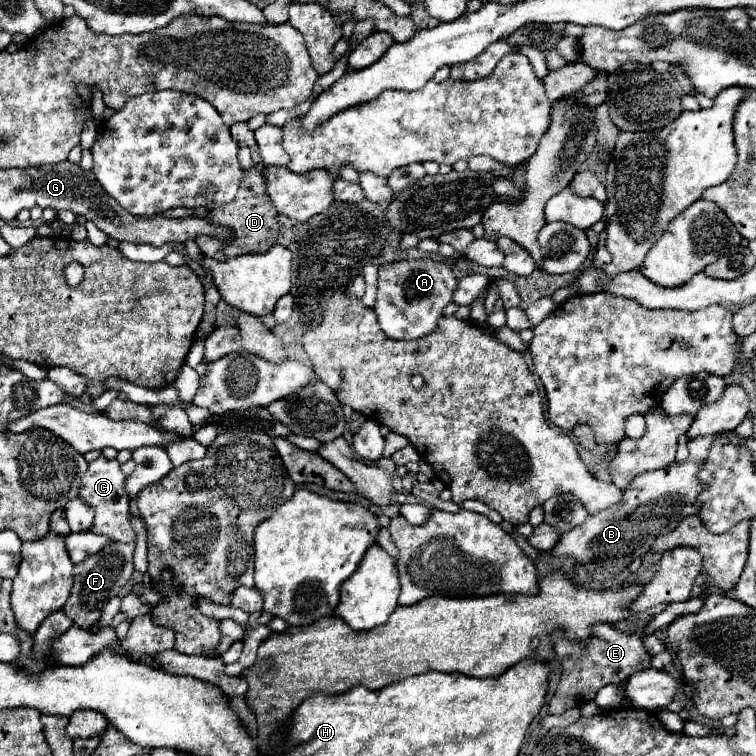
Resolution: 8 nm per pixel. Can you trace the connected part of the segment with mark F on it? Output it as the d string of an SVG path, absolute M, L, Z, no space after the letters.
M112 542L98 554L88 556L88 560L74 566L74 592L72 592L74 600L66 600L64 612L78 628L88 628L96 624L108 600L118 596L120 590L130 582L132 572L134 572L132 554L134 554L134 544Z

